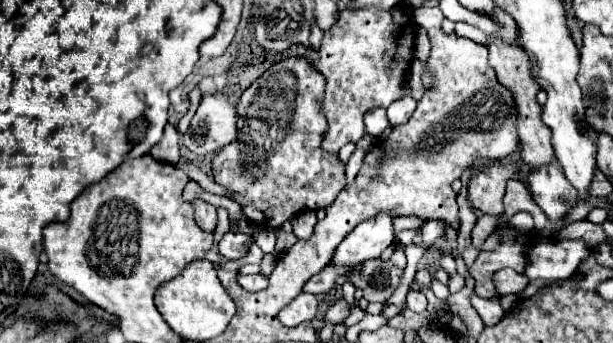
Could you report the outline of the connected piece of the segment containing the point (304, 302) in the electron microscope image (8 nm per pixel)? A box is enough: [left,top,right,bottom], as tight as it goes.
[279,293,317,327]

